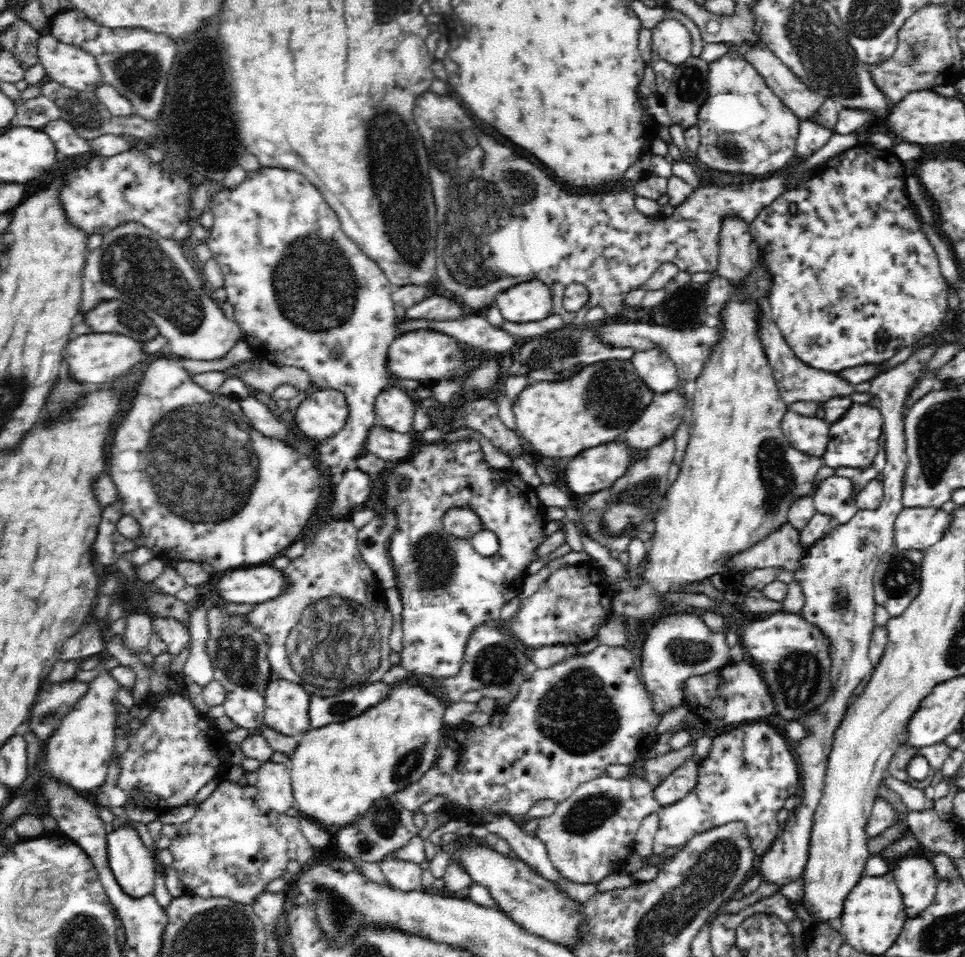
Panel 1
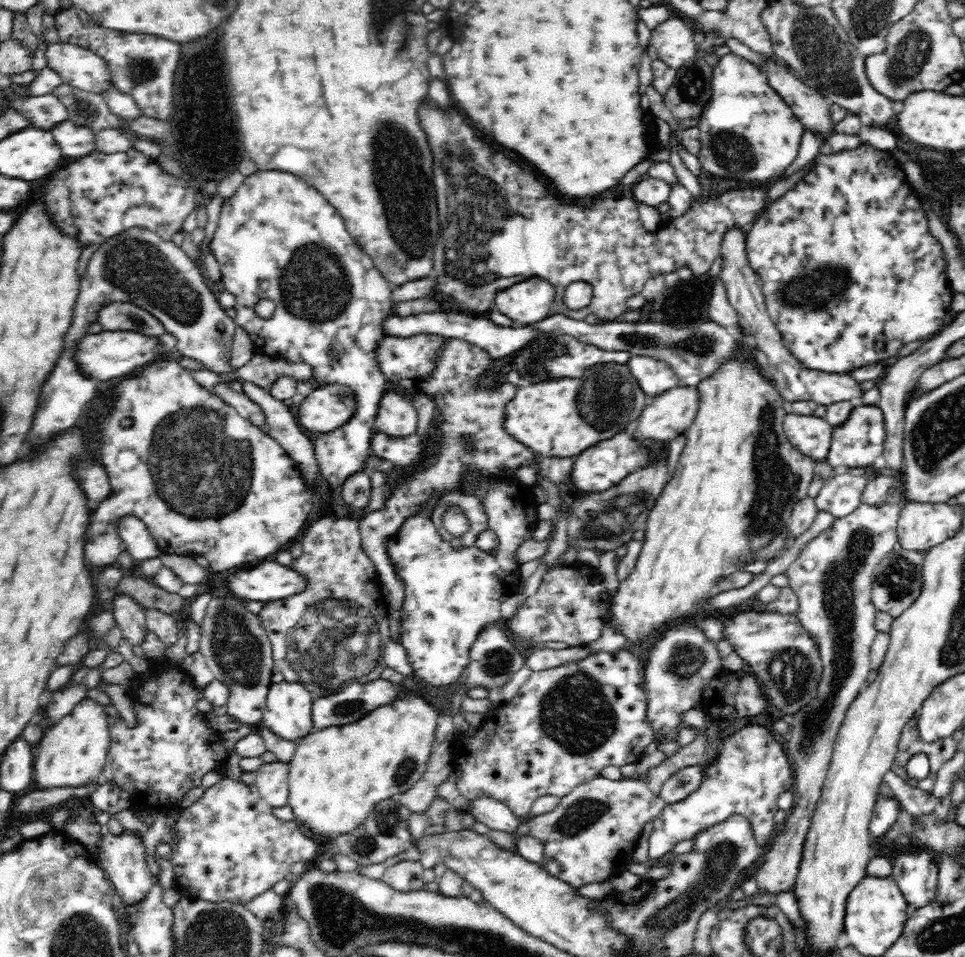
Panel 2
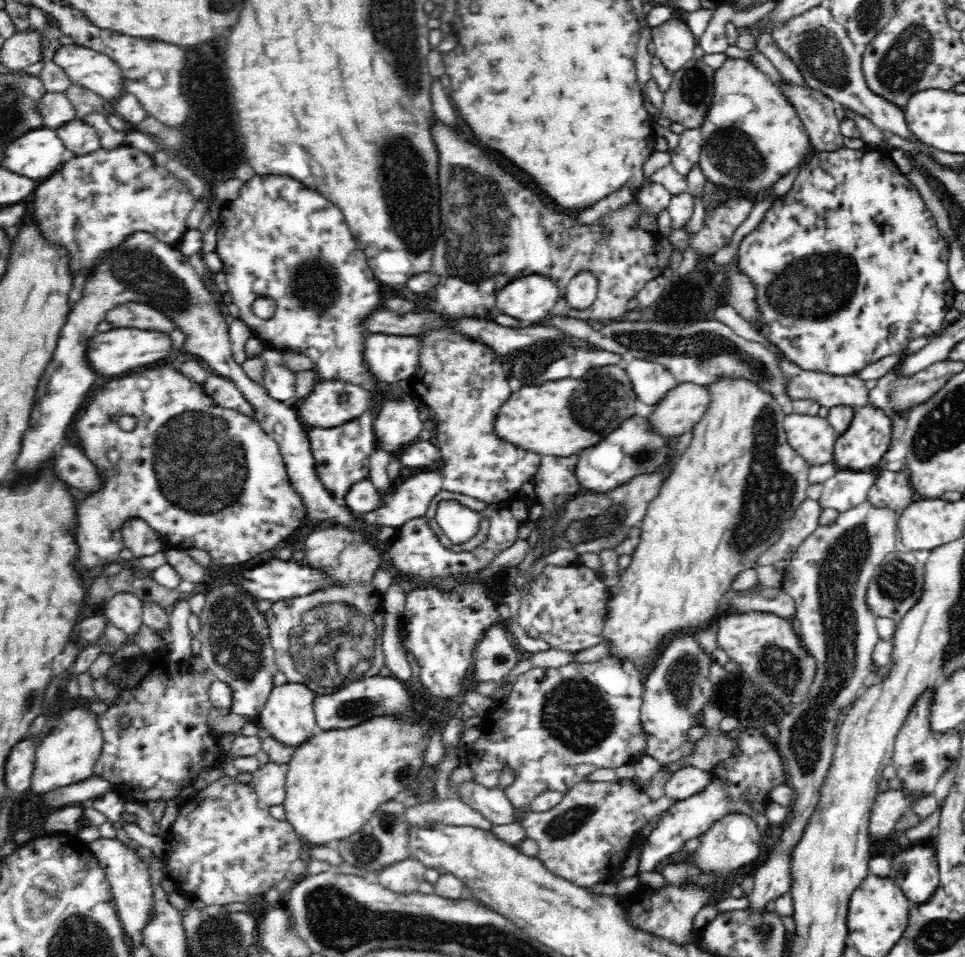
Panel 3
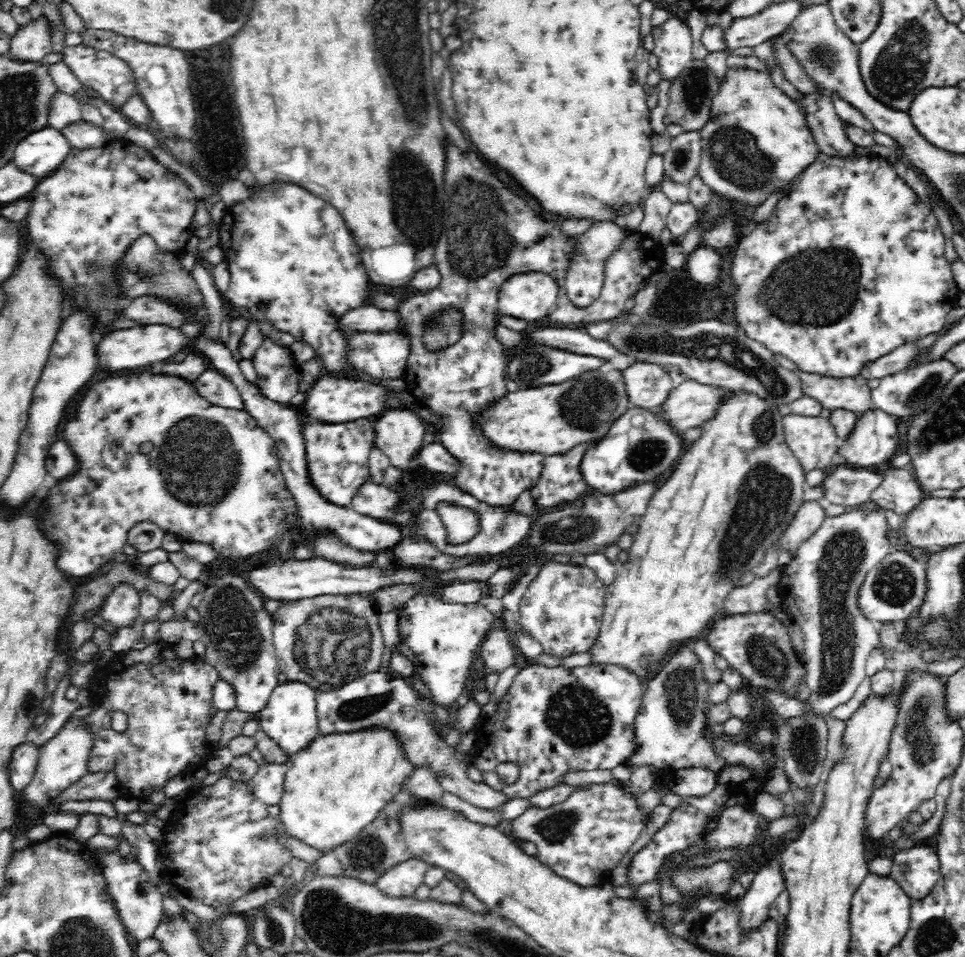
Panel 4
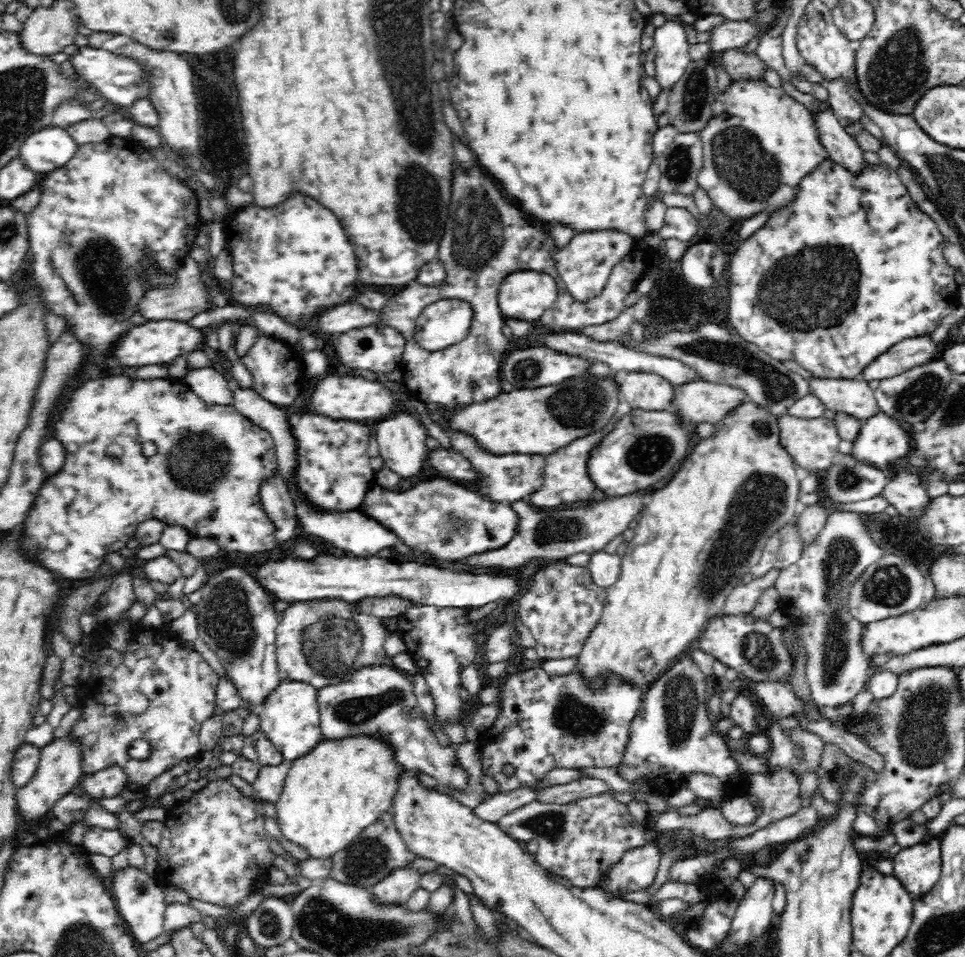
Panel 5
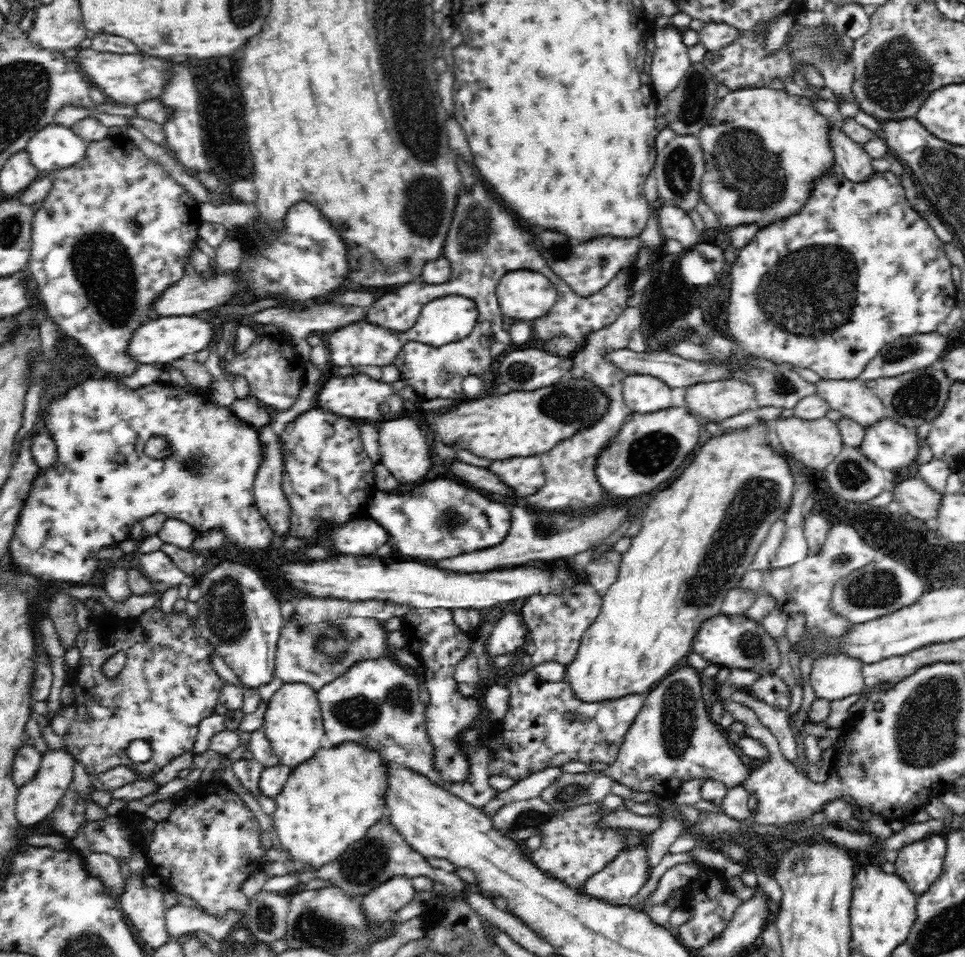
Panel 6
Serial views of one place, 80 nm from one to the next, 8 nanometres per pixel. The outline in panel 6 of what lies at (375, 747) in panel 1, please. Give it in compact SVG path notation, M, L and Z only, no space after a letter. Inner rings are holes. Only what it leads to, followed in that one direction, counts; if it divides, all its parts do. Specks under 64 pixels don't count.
M345 743L342 747L326 744L308 763L292 769L282 790L274 797L276 808L271 816L274 831L279 836L278 842L282 850L288 852L290 860L296 862L296 868L302 866L310 872L316 872L332 864L387 815L384 800L387 787L385 766L386 763L380 759L380 755L360 745Z

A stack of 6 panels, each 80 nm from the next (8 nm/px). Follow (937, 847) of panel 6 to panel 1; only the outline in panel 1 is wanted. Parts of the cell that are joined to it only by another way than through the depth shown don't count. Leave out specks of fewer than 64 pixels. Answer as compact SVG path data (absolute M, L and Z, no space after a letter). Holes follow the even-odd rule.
M921 855L898 858L892 865L892 873L904 896L908 918L915 917L932 904L939 876L930 858Z

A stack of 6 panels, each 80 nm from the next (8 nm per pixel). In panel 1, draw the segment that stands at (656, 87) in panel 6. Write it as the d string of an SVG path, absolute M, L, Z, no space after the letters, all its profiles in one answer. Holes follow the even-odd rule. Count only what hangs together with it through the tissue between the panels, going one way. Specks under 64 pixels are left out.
M666 18L656 24L651 29L652 33L652 48L658 52L658 58L665 60L672 65L684 64L686 60L692 57L692 39L686 26L677 19Z

